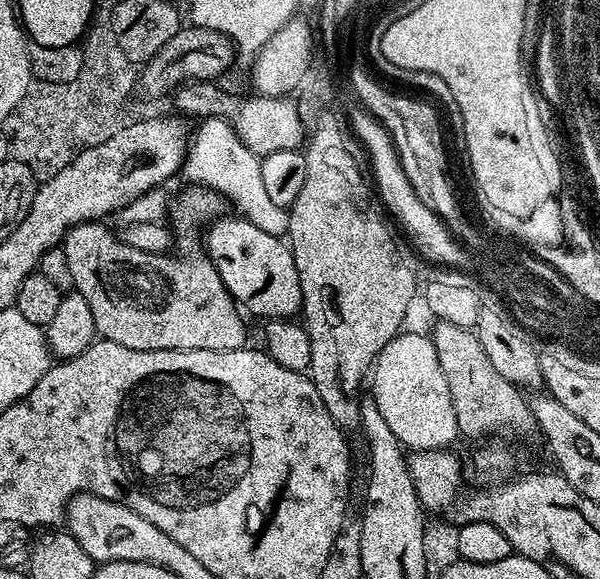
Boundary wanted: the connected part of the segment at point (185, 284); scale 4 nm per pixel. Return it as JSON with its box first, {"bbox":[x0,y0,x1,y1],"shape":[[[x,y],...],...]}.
{"bbox":[60,186,247,352],"shape":[[[186,186],[182,193],[178,196],[178,201],[173,201],[172,216],[174,212],[174,224],[172,223],[172,232],[176,237],[176,248],[178,244],[178,256],[170,256],[171,254],[163,254],[161,252],[145,252],[139,248],[131,248],[129,246],[121,246],[122,248],[106,248],[106,228],[102,222],[87,222],[78,224],[75,228],[70,229],[66,234],[65,240],[62,241],[60,247],[64,250],[64,254],[68,258],[68,267],[72,269],[72,274],[68,277],[73,291],[84,294],[84,302],[88,302],[89,309],[92,310],[92,322],[94,323],[94,331],[101,339],[111,340],[120,346],[128,346],[128,350],[144,350],[145,352],[155,352],[156,350],[168,350],[169,352],[183,352],[184,350],[216,350],[223,352],[224,350],[236,350],[237,348],[247,347],[246,340],[246,324],[242,321],[243,313],[240,311],[239,305],[230,296],[229,290],[224,286],[224,282],[220,278],[220,274],[216,270],[216,266],[206,255],[204,251],[203,241],[200,239],[200,229],[209,225],[211,222],[219,219],[227,211],[227,201],[218,192],[212,191],[210,188],[201,186]]]}

